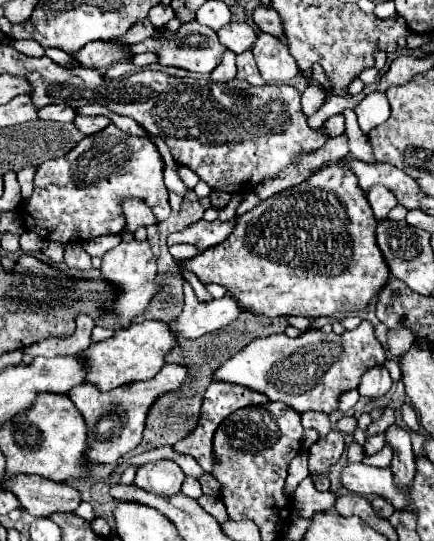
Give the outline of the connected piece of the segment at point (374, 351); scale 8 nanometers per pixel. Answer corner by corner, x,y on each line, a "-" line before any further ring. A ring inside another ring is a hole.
362,321
360,327
352,331
344,331
341,335
328,333
324,335
322,331
310,329
304,331
300,337
290,339
284,333
278,335
268,335
268,337
258,337
252,339
244,349
240,349
236,355
232,355
228,361
224,361
212,375
214,381
226,381
226,383
236,383
248,389
254,389
262,395
266,395
270,401
282,401
288,407
296,409
298,413
304,413
308,409
312,411
322,411
322,413
332,413
338,409
338,397
344,391
356,389
360,383
360,377
366,369
374,365
382,365
386,361
386,351
382,343
374,335
374,327
370,321

